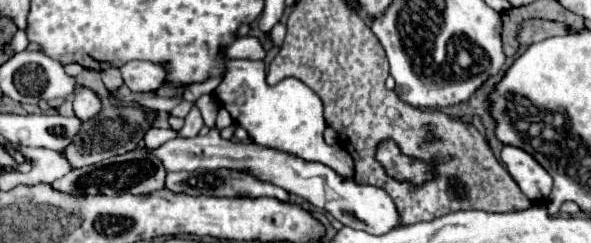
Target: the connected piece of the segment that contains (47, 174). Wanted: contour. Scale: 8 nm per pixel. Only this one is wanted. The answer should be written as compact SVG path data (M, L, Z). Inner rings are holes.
M16 146L16 152L20 152L32 164L32 184L38 182L52 184L54 180L70 172L70 164L68 160L64 160L60 152L48 148L28 148L28 146Z

